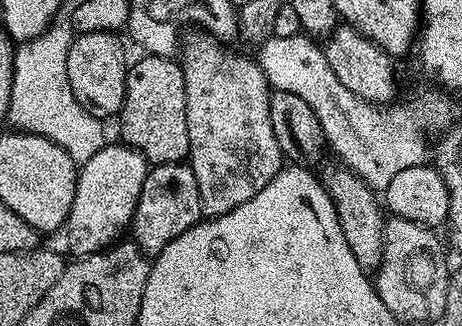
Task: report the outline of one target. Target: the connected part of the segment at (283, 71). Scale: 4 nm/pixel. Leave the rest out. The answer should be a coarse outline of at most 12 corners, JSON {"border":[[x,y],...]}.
{"border":[[305,34],[261,57],[312,106],[325,147],[368,187],[427,163],[410,112],[382,120]]}

